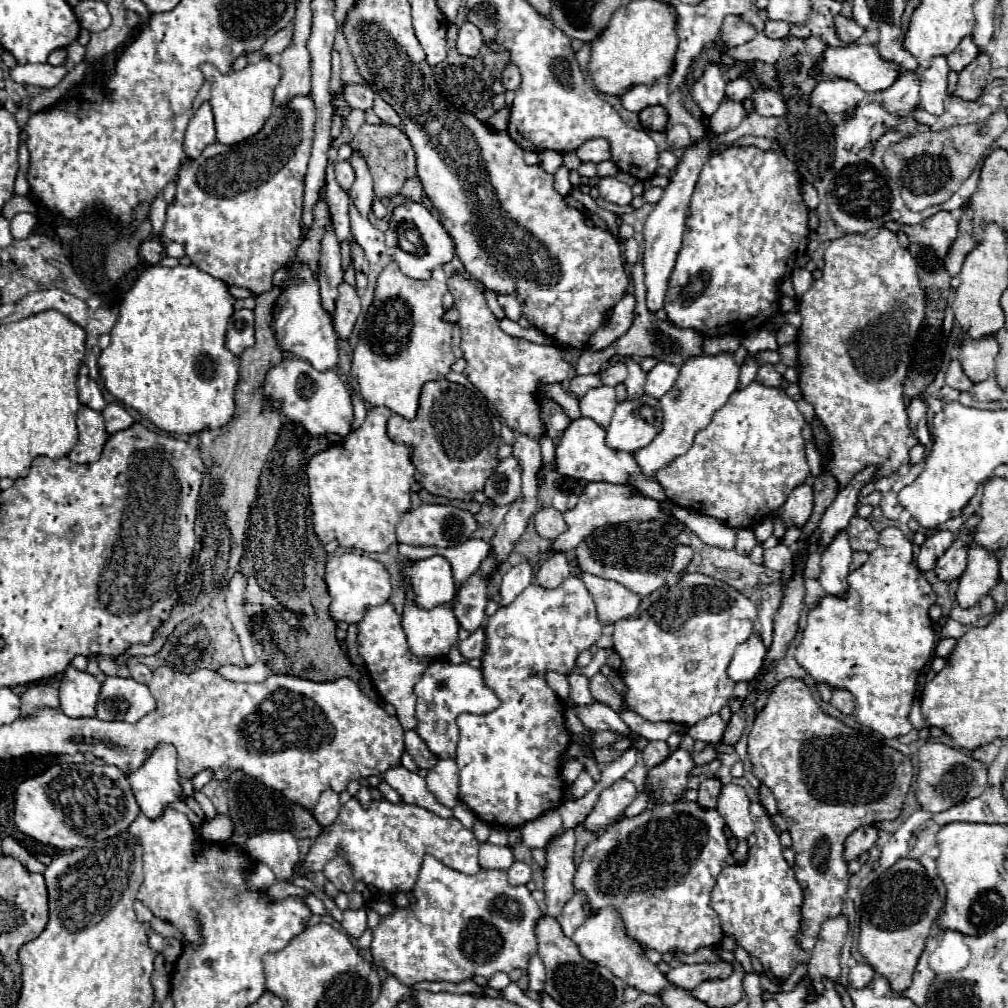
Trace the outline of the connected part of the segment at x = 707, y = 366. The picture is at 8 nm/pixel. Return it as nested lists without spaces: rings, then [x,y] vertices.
[[[728,351],[718,355],[696,355],[680,367],[680,377],[674,391],[670,391],[668,395],[660,399],[660,405],[664,411],[662,431],[656,435],[656,439],[648,447],[634,453],[634,459],[646,477],[654,479],[654,473],[658,469],[666,467],[670,459],[690,449],[694,435],[710,423],[712,415],[722,405],[726,405],[728,397],[738,389],[738,377],[740,377],[740,365],[734,361],[734,355]]]

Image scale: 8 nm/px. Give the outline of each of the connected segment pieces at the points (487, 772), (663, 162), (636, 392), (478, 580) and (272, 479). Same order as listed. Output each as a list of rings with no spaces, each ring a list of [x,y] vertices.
[[[570,575],[556,589],[544,589],[532,583],[510,607],[500,607],[488,619],[482,673],[486,685],[498,695],[502,705],[486,715],[458,717],[460,741],[456,749],[456,763],[460,769],[460,801],[464,801],[486,823],[520,827],[544,811],[560,805],[560,799],[564,797],[564,781],[560,779],[558,769],[560,757],[570,743],[570,733],[564,725],[564,705],[560,697],[544,683],[542,675],[546,671],[570,673],[576,667],[576,657],[590,649],[598,641],[600,633],[602,625],[596,615],[594,599],[576,575]]]
[[[662,151],[660,159],[658,159],[656,175],[668,175],[676,167],[676,163],[678,163],[678,157],[672,151]]]
[[[628,359],[628,367],[630,367],[630,375],[626,379],[626,393],[628,399],[638,399],[644,395],[644,381],[646,381],[646,373],[640,369],[640,365],[634,359]]]
[[[490,551],[488,557],[482,561],[482,565],[472,573],[458,589],[456,603],[450,605],[456,621],[462,629],[474,633],[482,621],[484,621],[484,609],[488,603],[488,583],[492,575],[498,573],[498,559],[496,553]]]
[[[288,423],[280,429],[278,441],[270,453],[270,461],[260,475],[258,497],[252,503],[250,527],[246,531],[240,567],[246,577],[254,575],[258,583],[274,597],[278,597],[284,607],[290,607],[292,611],[304,615],[302,625],[306,631],[286,627],[282,619],[274,619],[274,627],[256,631],[268,655],[268,667],[272,669],[272,673],[294,675],[310,681],[336,681],[340,677],[350,677],[360,683],[362,691],[370,699],[376,701],[378,693],[372,681],[366,679],[366,685],[362,685],[362,673],[348,661],[334,635],[336,623],[328,611],[330,597],[326,595],[324,585],[324,565],[328,561],[328,555],[324,551],[324,545],[316,537],[314,525],[310,523],[306,513],[306,507],[310,503],[306,477],[308,461],[316,453],[326,451],[336,441],[336,437],[334,441],[330,437],[310,439],[310,435],[306,435],[300,427]]]

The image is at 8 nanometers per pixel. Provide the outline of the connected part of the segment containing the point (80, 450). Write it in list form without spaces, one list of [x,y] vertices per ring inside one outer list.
[[[82,405],[78,409],[78,443],[68,453],[68,459],[74,463],[94,463],[102,455],[102,447],[108,437],[102,415]]]

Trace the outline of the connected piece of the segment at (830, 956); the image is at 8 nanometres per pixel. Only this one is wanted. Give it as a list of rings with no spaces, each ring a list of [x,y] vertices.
[[[846,915],[830,917],[822,923],[822,929],[816,939],[816,947],[814,947],[814,951],[810,955],[810,963],[808,963],[808,975],[818,993],[824,991],[824,985],[822,985],[824,977],[828,977],[832,981],[840,979],[838,959],[840,959],[840,951],[842,951],[846,935],[848,935],[848,917]]]

